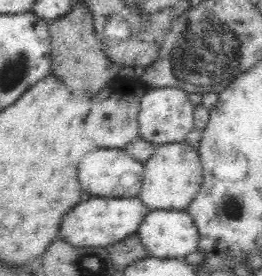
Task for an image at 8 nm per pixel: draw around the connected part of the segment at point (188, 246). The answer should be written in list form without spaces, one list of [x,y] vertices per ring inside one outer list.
[[[149,210],[135,234],[154,258],[184,259],[198,246],[198,229],[187,210]]]

